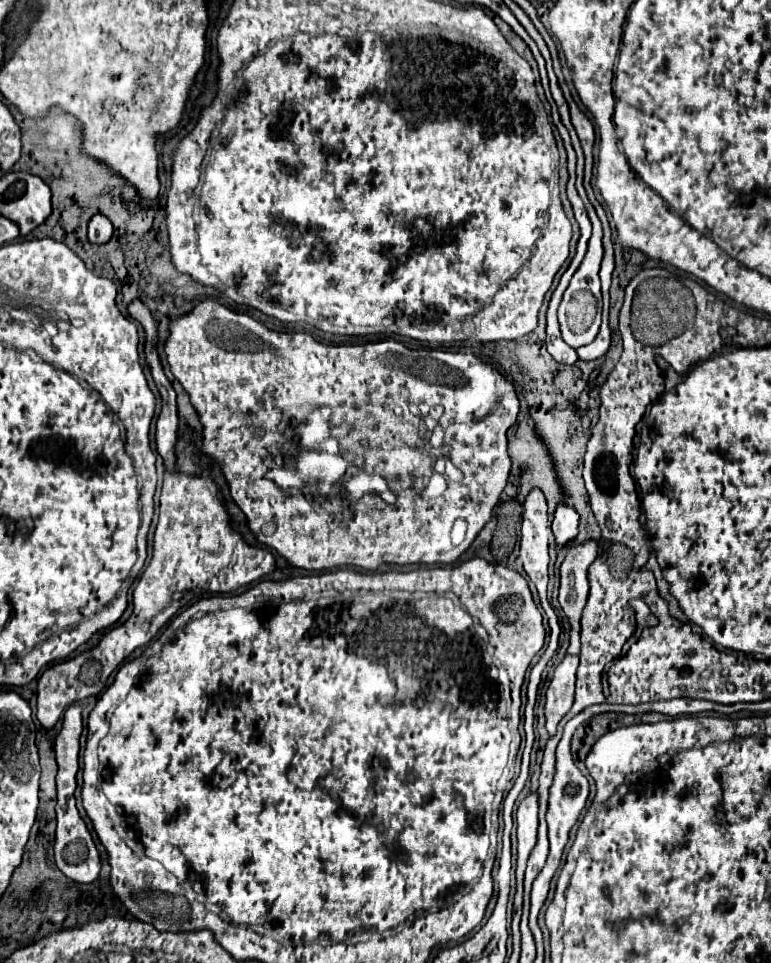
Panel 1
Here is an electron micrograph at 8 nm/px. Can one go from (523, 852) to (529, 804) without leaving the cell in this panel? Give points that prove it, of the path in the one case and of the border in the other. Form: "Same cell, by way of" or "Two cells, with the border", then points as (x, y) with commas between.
Same cell, by way of (528, 821)

